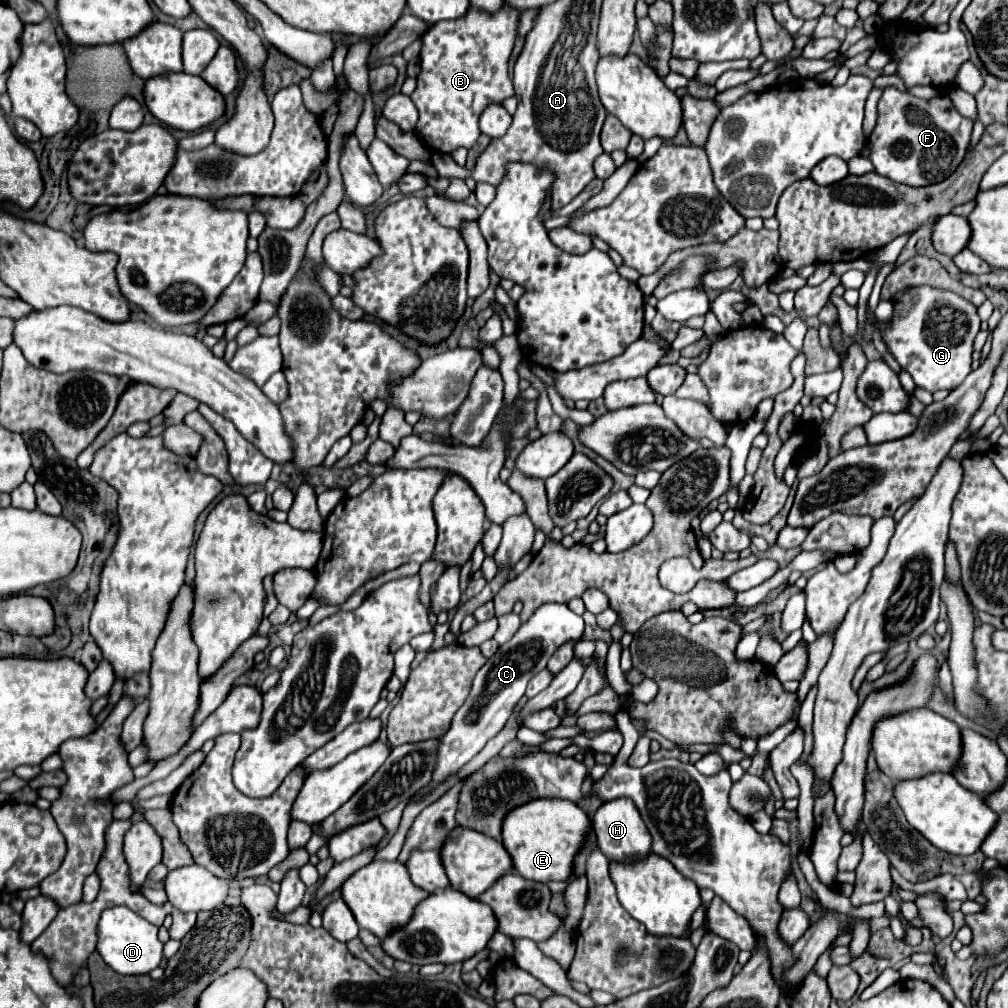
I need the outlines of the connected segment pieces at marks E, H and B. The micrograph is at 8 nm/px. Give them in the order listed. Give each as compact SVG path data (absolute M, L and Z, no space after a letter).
M542 797L528 801L506 813L502 821L502 845L512 859L512 869L524 879L548 883L568 881L572 873L572 859L588 835L590 819L568 799Z
M626 797L602 803L592 817L592 829L594 829L596 841L598 841L598 847L602 849L602 853L614 861L624 861L624 859L636 861L638 857L648 855L648 851L650 851L652 837L644 825L636 805Z
M504 3L504 7L496 13L470 7L464 17L434 23L422 37L418 87L410 99L420 115L416 123L416 135L432 151L452 153L458 147L470 149L480 137L478 119L482 111L488 105L502 103L514 95L508 62L520 15L522 11L510 7L508 3Z

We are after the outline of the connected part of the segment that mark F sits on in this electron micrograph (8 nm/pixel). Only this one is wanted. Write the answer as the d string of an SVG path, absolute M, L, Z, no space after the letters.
M886 87L878 103L878 123L872 131L870 161L876 173L904 185L924 187L948 177L964 159L970 145L972 119L962 117L950 97L918 99L910 93Z

